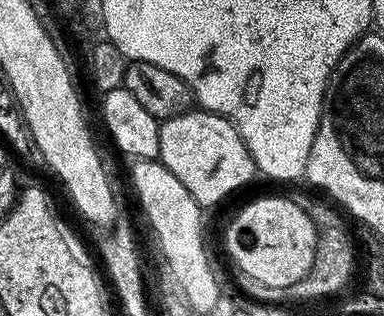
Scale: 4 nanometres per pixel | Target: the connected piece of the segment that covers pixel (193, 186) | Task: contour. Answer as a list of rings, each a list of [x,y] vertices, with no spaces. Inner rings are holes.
[[[207,111],[179,113],[169,121],[160,122],[158,159],[202,207],[226,200],[231,193],[250,184],[252,176],[257,176],[258,173],[250,151],[238,131],[226,118]]]

